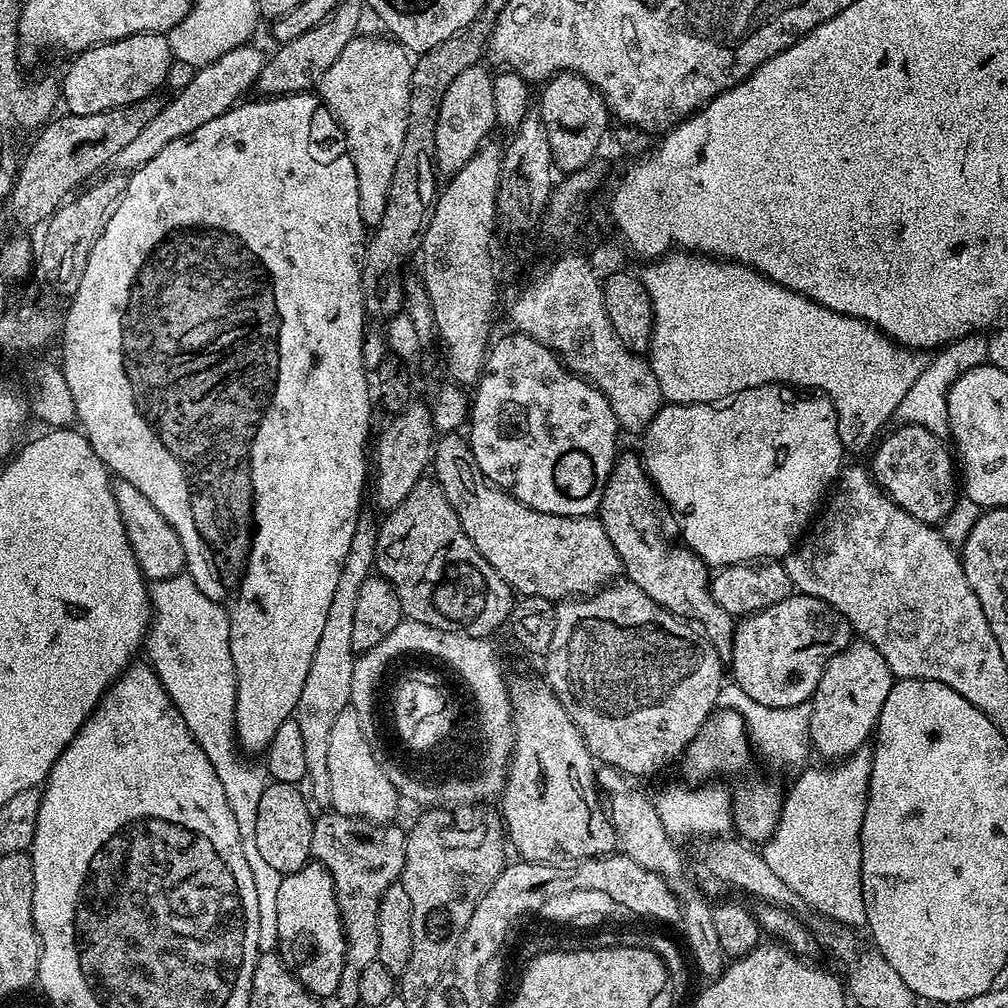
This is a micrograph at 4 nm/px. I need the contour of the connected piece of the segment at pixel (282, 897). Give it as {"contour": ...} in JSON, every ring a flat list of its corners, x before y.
{"contour":[[309,862,302,865,296,872,287,873,282,886,278,886,278,938,284,946,299,940,312,943,312,952,301,958,300,965,295,965,295,974,311,996,335,997,338,982,342,982,348,943,344,937,334,878,320,864]]}

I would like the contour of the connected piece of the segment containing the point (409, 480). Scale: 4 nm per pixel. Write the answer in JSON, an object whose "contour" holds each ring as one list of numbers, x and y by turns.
{"contour":[[408,403,402,411,393,415,380,432,380,437,374,440,374,480,376,476,376,504,383,510,391,510,399,506,412,492,418,481,425,479,432,463,432,449,434,447,434,429,432,427,432,410,427,403]]}

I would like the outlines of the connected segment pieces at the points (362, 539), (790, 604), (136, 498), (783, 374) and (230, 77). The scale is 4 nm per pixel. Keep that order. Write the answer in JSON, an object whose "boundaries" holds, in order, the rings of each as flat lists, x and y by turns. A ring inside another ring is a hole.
{"boundaries":[[[368,514,361,515,354,530,354,538,350,538,350,550,346,554,344,569,338,578,338,590,334,590,334,599,330,602,330,611,326,614,322,635,318,637,314,658,310,658,310,674,306,674,306,683,302,685,302,698,298,698,298,706,294,713,294,718,302,729,308,771,306,780,307,783,312,783,310,800,313,805,328,806,332,803,326,750,330,743,330,730,334,727,334,718,338,718,338,714,342,714,342,710,349,707,352,698,350,682,354,682,357,655,354,650,354,609,358,603,358,590,362,590,362,582,366,582,366,578,374,572,377,531,377,521,372,521]],[[793,594,766,610,745,616,736,625,730,657,731,679,764,710,779,710,807,704,816,692,822,670,847,644,852,643,852,624,838,610,813,596]],[[119,478,113,479,112,489,114,490,114,502,118,502,118,514,122,514,122,526,126,530,128,541,134,550,140,572,144,577,155,582,181,575,186,565,182,542,174,526,170,526,170,522,166,522,166,518,162,518,162,514,154,510,146,494,142,494,142,490,134,490,130,482]],[[673,250,659,257,655,262,645,264,648,265,645,266,644,272,639,273,639,278,646,286,646,294,650,294,650,302,654,310,650,363,654,374,658,378,660,395,669,404,714,404,724,402,733,396,737,396,742,390,750,390,763,384,782,384,795,386,800,390,819,390,832,400,838,418,840,441,844,449,849,453,864,451,867,453,873,447,877,437,885,431,884,423,895,417,898,402,902,402,902,397,909,392,910,386,914,386,914,382,920,377,922,370,926,370,928,365,930,356,927,351,913,350,904,347,903,344,897,344,891,336,887,336,885,332,880,331,873,324,868,324,865,320,859,320,857,316,838,314,834,310,824,308,818,302,803,296,801,292,790,290,786,286,774,282,770,277,763,276,761,272,756,272,753,268,747,268,744,264,736,263,735,260,693,254,687,250]],[[251,43,243,44,241,48,230,50,222,54,214,62,210,62,205,68,197,68,191,73,188,85,171,101,165,103,164,109,148,123,138,134,138,138,123,148,116,156,115,167,120,170,141,168,154,154,159,154,163,148,170,146,174,138,182,138,198,126,206,126,214,118,226,114,231,108,241,103,242,98,247,97,255,89,258,74,262,74,262,68,266,59,265,53,252,48],[245,95,245,96,244,96]]]}

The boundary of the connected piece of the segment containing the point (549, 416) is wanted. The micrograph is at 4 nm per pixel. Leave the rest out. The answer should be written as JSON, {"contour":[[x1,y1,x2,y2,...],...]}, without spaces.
{"contour":[[519,330,513,333,513,336,504,336,500,341,497,339,489,347,484,371,474,386,470,423,466,428,466,439,472,447,474,462,478,462,478,470,486,474,491,484,497,484,518,498,518,502,542,514,596,516,618,455,616,435,621,435,620,423,602,390,575,372,568,371,559,356,542,342,525,336]]}

